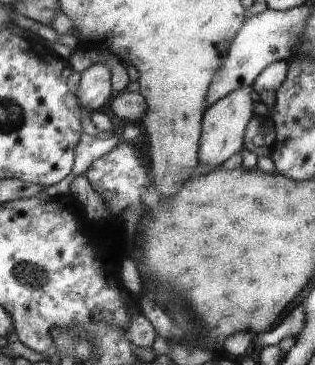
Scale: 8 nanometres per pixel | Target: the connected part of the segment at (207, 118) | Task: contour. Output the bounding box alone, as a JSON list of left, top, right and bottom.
[198,87,255,168]

